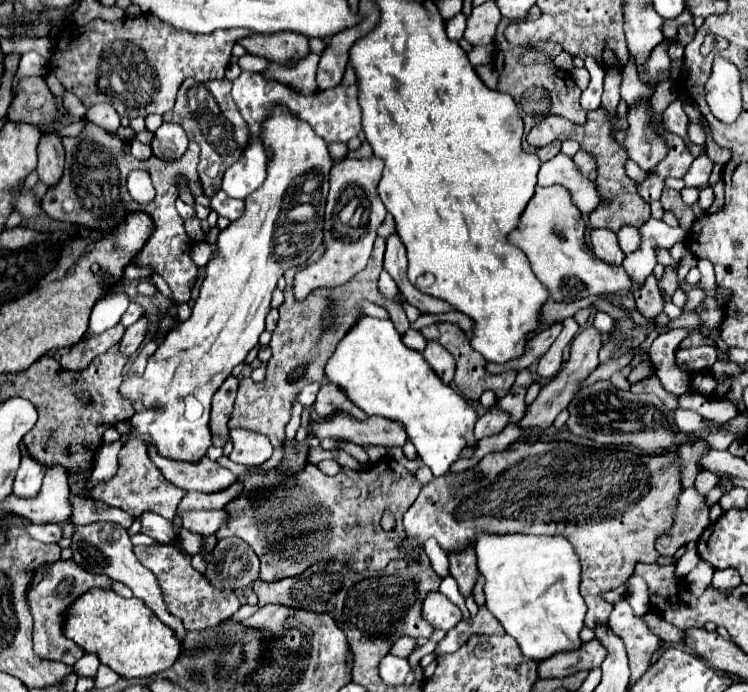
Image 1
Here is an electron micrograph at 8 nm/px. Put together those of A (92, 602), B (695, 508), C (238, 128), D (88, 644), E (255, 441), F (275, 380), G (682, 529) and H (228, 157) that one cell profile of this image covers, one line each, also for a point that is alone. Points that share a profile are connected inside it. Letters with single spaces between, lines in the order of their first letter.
A D
B G
C H
E
F

